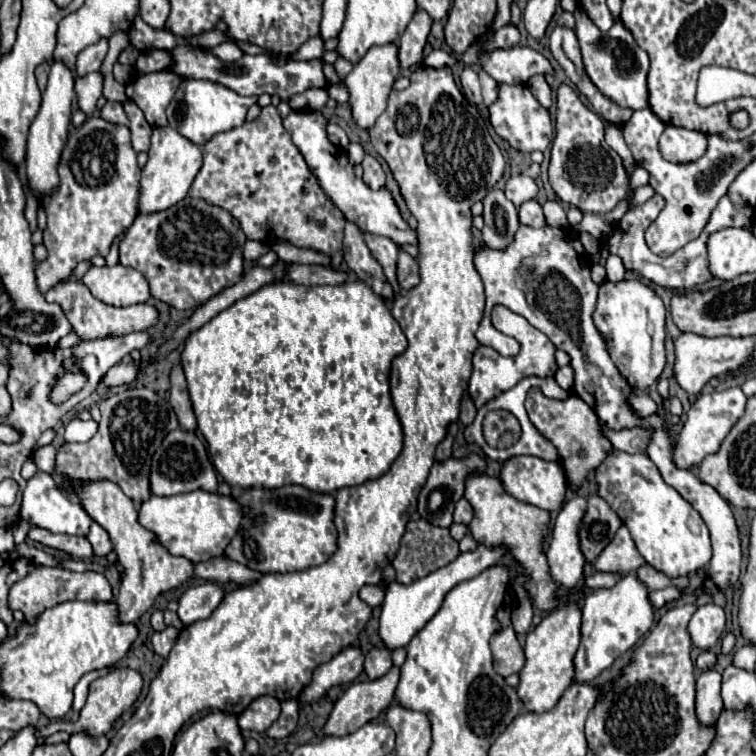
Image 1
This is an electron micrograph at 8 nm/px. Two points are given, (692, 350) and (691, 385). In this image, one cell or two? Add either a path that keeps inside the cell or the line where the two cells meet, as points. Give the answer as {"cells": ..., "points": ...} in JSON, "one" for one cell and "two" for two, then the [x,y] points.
{"cells":"one","points":[[688,368]]}

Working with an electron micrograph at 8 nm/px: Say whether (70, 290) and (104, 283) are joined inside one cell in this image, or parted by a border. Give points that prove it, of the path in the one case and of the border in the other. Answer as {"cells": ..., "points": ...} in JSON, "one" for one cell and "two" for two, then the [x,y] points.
{"cells":"two","points":[[81,280],[81,283],[84,283],[99,301],[103,301],[107,305],[121,308],[147,302]]}

